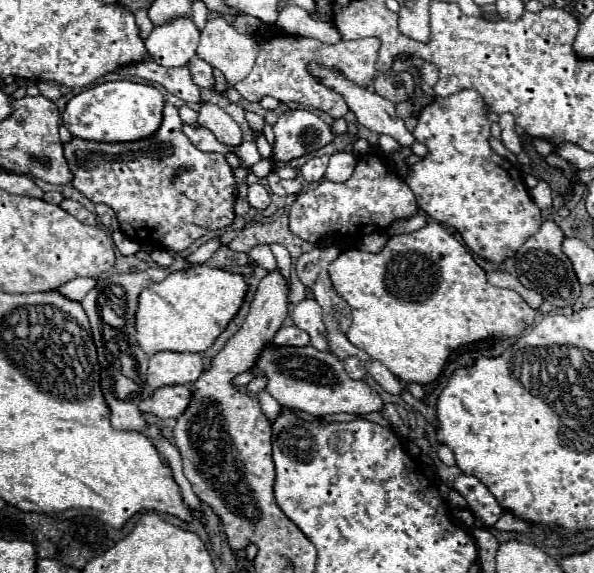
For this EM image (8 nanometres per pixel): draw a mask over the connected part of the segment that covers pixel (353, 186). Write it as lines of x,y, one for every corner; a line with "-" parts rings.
365,157
357,163
355,173
345,183
331,183
323,179
317,189
303,191
297,195
295,203
289,211
289,229
309,241
315,243
319,237
329,233
341,235
369,235
389,227
395,219
407,219
417,213
417,201
413,191
405,185
403,179
393,175
377,157

